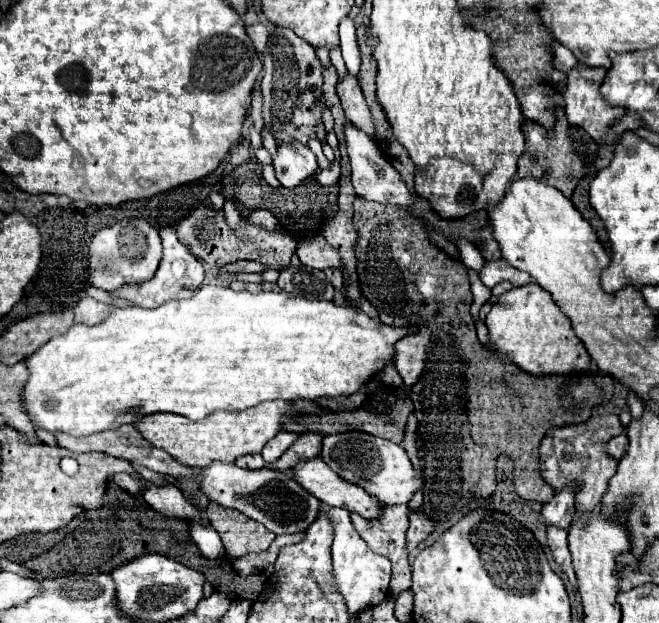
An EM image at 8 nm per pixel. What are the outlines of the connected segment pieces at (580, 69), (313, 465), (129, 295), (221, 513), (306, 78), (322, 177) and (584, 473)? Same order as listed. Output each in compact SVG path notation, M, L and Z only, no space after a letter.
M578 64L576 68L572 68L568 72L568 86L566 86L566 92L564 92L566 118L574 126L584 128L598 144L602 144L606 140L606 134L612 128L612 124L626 114L624 108L616 108L616 106L610 106L610 104L604 102L604 98L600 94L600 84L602 84L604 78L606 78L606 68L592 68L592 66Z
M320 456L302 460L292 468L292 472L296 482L326 506L346 508L364 518L376 518L380 514L378 498L370 496L364 488L342 480Z
M162 228L160 230L160 238L162 238L162 246L164 246L164 254L160 260L160 268L156 272L156 276L152 280L148 280L146 284L140 286L122 286L118 292L114 292L116 296L122 296L130 302L134 302L136 306L142 308L156 308L168 300L178 300L178 298L190 298L192 292L202 284L204 280L204 268L202 262L192 256L188 252L188 248L178 240L174 228Z
M214 502L208 504L206 514L214 530L220 534L226 554L230 558L240 558L248 552L262 552L276 538L272 532L268 532L262 524L254 522L252 518L236 510L226 510Z
M274 28L270 34L270 40L264 48L264 78L262 78L262 118L264 118L264 128L268 128L278 144L290 144L290 142L300 142L308 144L308 138L316 138L316 126L322 122L322 112L326 110L326 98L322 90L322 64L314 52L314 48L298 38L292 30L288 28Z
M334 162L332 168L320 170L320 172L316 174L316 182L318 182L320 186L332 186L332 184L338 182L338 176L340 176L340 164Z
M596 416L596 418L590 418L588 422L582 422L582 424L572 424L572 426L562 426L562 428L550 430L546 434L546 438L542 440L540 472L542 472L544 480L554 490L564 488L572 480L580 482L582 488L576 492L576 508L580 514L594 510L600 504L604 492L608 490L608 480L616 474L618 462L604 452L604 444L612 436L618 436L622 432L624 432L624 426L618 418Z

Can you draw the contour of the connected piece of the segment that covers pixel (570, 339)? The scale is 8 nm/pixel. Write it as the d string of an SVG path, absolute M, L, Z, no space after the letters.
M536 282L512 288L498 296L486 316L486 326L490 334L488 350L506 356L512 364L532 376L570 374L570 370L590 366L590 356L582 340L572 332L568 316L560 312L552 296L548 296Z

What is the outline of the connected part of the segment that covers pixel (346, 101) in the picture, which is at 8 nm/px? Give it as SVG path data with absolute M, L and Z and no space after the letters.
M346 76L344 80L338 82L338 96L342 100L346 120L356 124L356 128L364 130L364 134L376 138L374 120L372 120L372 114L368 110L368 104L364 100L364 94L360 90L356 76Z

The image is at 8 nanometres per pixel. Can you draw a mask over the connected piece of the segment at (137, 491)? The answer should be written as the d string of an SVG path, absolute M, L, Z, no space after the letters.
M116 474L116 476L114 476L114 482L116 482L122 490L126 490L128 494L132 494L132 496L140 496L142 490L144 490L142 480L136 478L136 476L132 476L132 474Z

